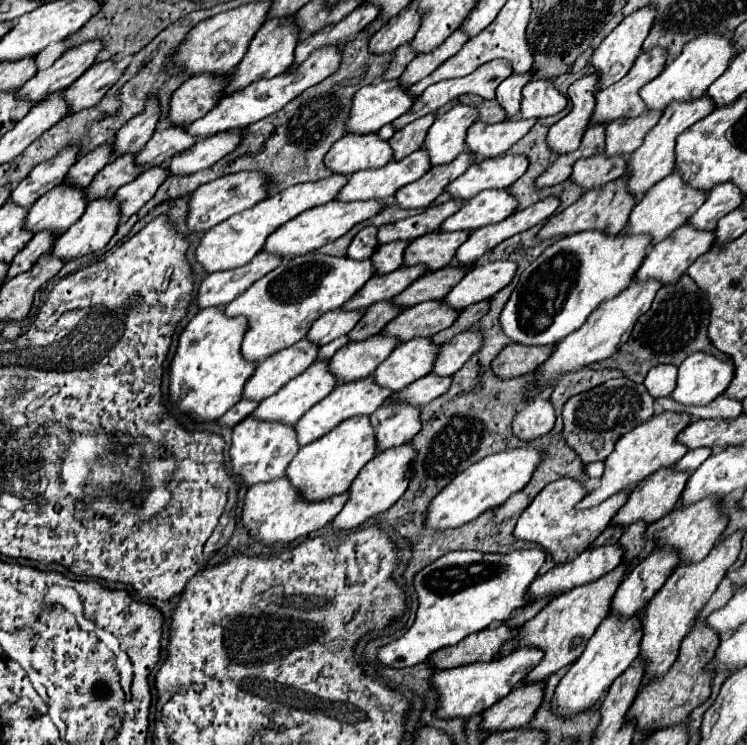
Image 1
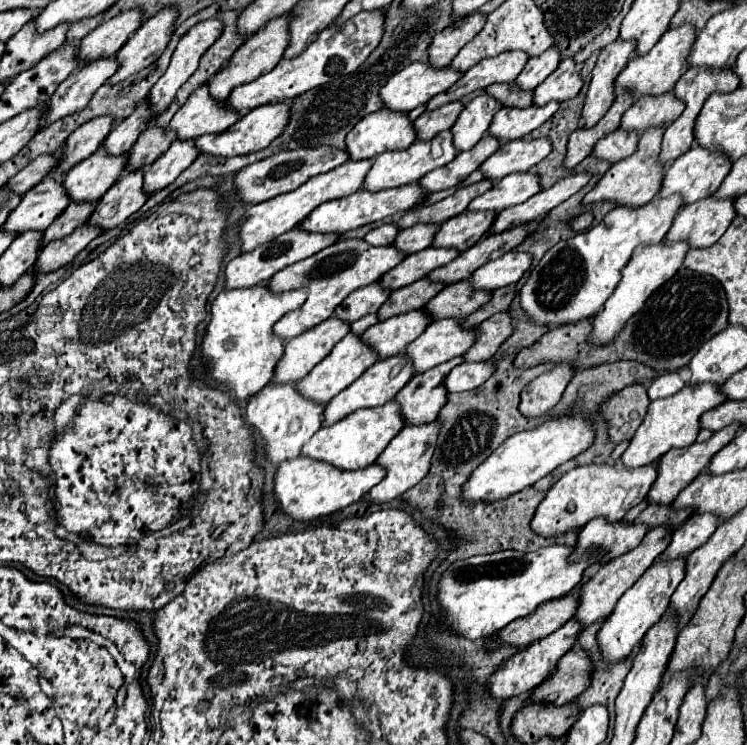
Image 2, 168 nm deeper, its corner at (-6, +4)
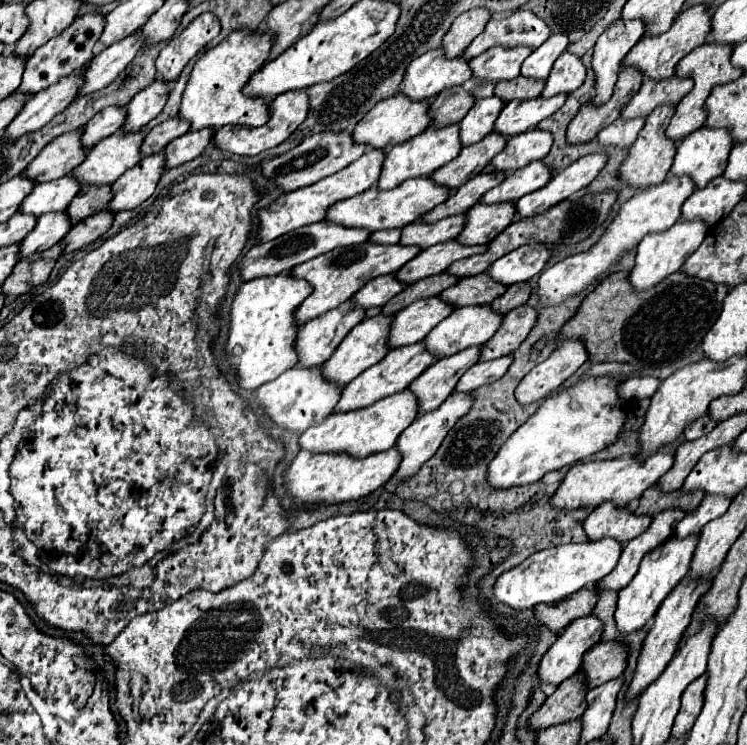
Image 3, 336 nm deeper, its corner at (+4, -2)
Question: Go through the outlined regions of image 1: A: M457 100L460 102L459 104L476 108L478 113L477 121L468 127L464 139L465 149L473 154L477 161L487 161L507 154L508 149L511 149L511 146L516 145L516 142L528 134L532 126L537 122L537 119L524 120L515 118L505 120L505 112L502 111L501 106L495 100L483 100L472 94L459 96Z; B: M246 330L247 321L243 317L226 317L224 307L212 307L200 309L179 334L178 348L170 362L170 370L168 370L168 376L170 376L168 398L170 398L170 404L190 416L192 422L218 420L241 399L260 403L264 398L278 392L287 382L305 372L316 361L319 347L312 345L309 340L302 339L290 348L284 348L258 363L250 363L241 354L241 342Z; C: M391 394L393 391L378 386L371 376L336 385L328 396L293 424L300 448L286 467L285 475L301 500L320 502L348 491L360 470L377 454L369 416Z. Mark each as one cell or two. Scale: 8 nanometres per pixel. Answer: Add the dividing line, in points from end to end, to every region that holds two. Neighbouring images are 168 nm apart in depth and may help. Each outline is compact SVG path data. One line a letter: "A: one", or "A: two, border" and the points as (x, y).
A: two, border (505, 120), (495, 123), (477, 121)
B: two, border (257, 363), (253, 372), (243, 384), (242, 398)
C: two, border (368, 416), (354, 415), (344, 419), (320, 437), (300, 447)

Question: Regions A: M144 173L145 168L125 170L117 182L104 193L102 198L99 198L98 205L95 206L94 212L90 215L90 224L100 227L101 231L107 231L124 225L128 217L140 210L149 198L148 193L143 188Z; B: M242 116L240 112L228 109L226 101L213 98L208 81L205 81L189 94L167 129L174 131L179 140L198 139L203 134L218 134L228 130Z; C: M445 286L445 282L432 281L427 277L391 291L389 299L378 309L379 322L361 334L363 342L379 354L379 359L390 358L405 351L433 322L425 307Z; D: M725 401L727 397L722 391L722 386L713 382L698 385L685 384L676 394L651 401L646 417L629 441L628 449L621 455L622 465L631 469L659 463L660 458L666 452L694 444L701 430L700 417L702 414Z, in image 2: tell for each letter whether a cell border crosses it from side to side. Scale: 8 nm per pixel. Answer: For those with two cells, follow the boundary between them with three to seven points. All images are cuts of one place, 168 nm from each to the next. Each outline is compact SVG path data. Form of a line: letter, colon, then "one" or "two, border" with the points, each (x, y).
A: one
B: one
C: two, border (424, 308), (410, 309), (379, 321)
D: one

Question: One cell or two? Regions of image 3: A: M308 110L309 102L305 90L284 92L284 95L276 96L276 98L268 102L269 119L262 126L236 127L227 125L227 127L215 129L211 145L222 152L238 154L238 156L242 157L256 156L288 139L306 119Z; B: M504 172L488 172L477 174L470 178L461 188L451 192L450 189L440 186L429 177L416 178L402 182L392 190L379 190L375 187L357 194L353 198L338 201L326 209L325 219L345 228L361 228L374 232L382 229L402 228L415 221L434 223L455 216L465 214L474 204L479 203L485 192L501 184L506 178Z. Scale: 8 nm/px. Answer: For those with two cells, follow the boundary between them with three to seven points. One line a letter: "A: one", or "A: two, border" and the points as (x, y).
A: one
B: two, border (452, 192), (441, 203), (426, 211), (419, 220)

